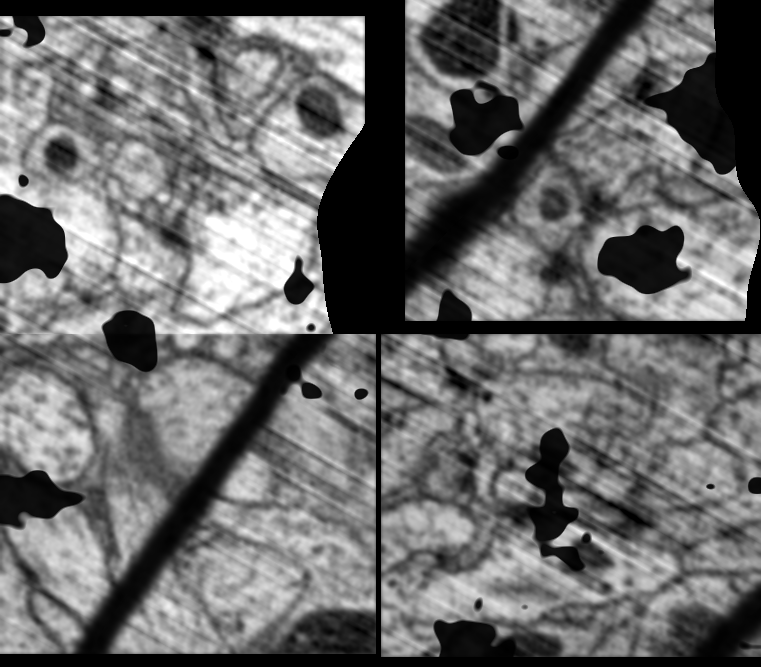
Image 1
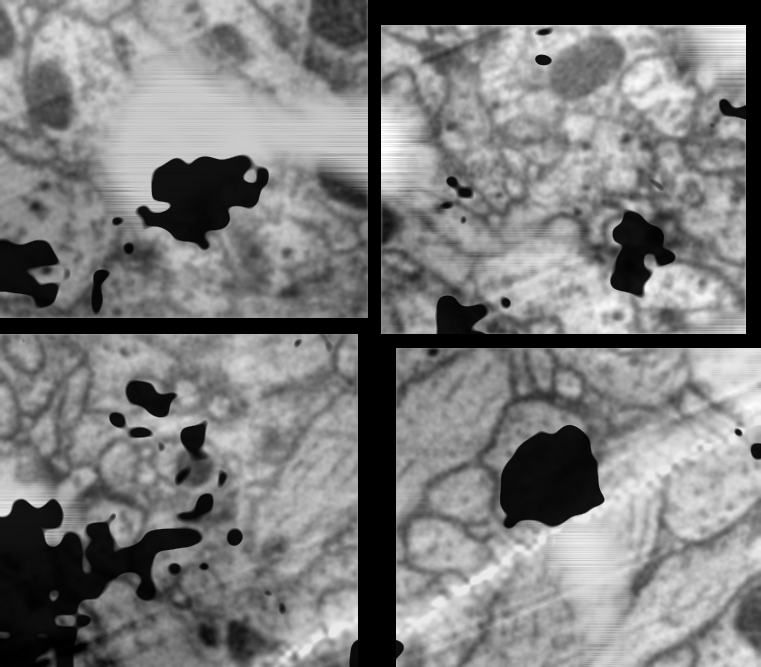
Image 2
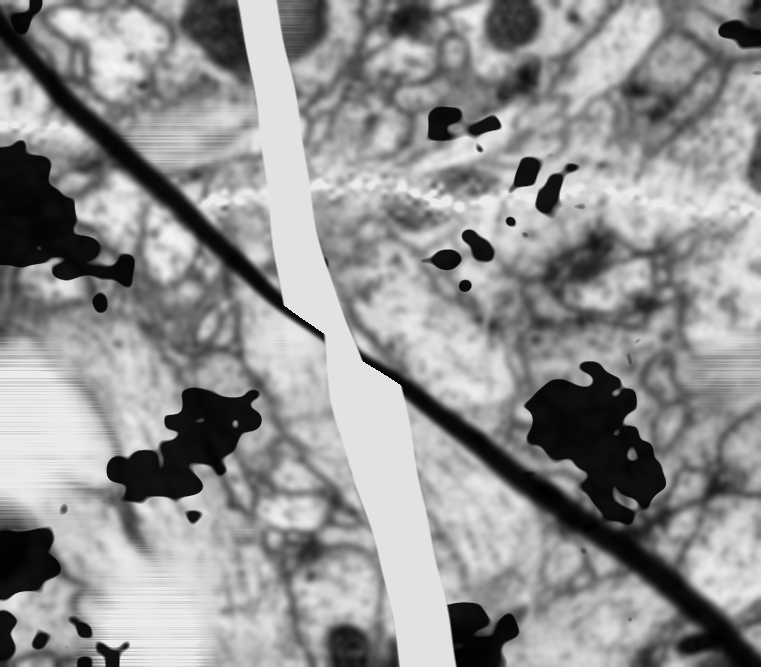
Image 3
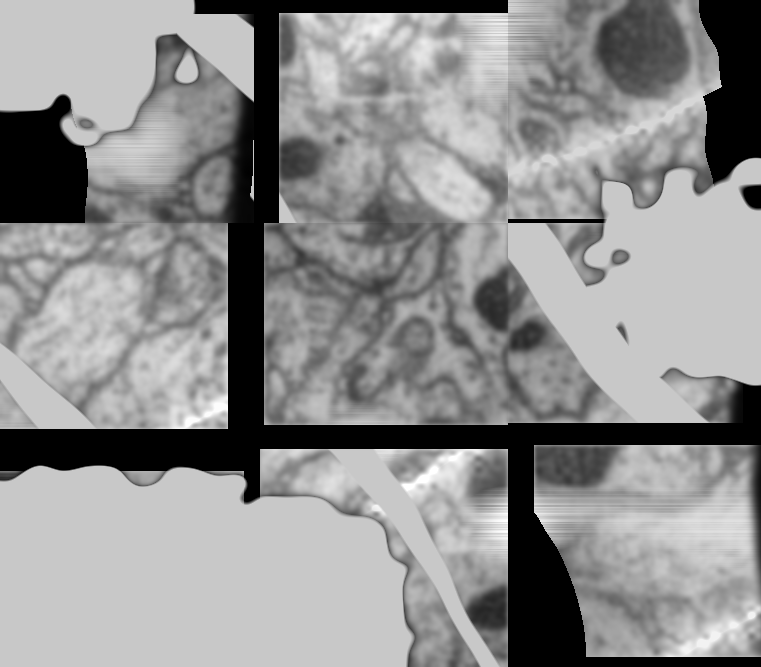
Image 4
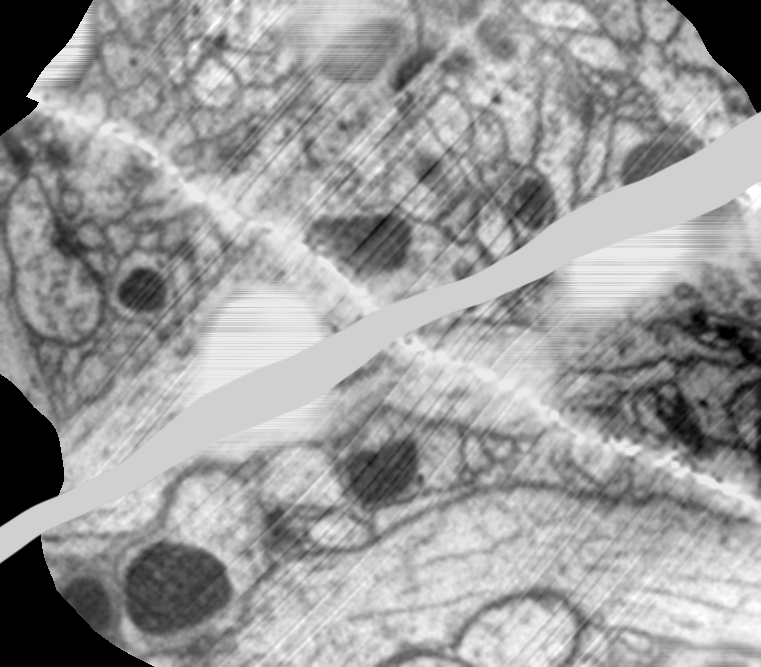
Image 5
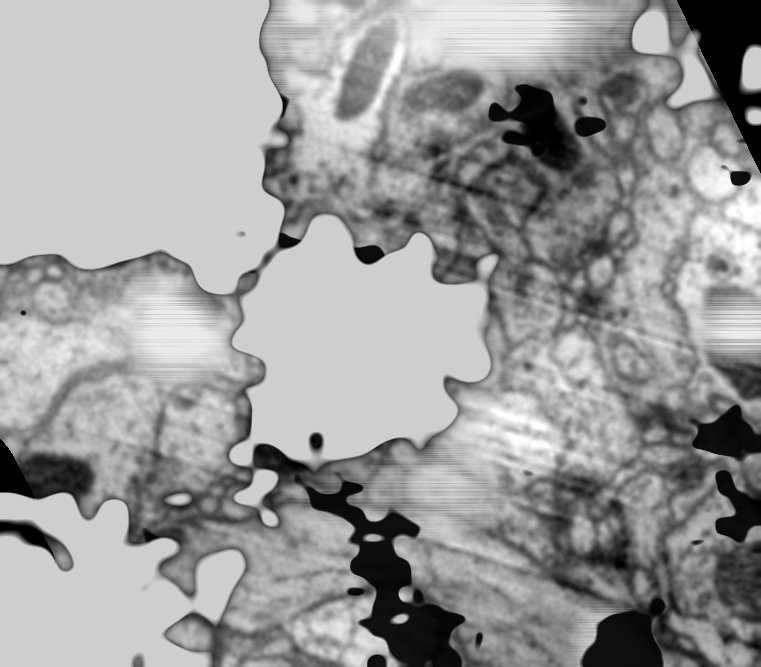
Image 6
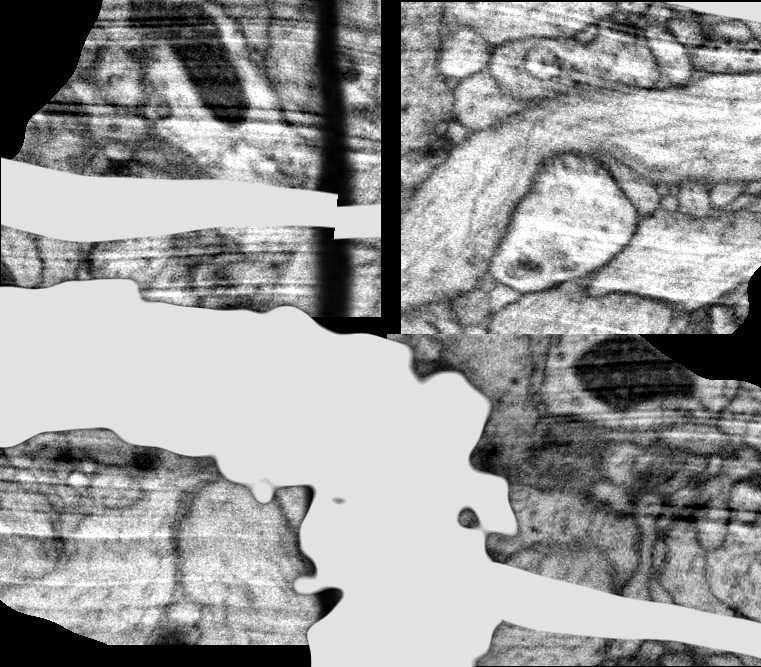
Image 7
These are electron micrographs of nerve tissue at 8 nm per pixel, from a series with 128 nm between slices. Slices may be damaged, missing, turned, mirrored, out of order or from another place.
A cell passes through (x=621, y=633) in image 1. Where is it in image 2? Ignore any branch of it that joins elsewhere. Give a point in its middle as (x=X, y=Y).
(x=542, y=361)

